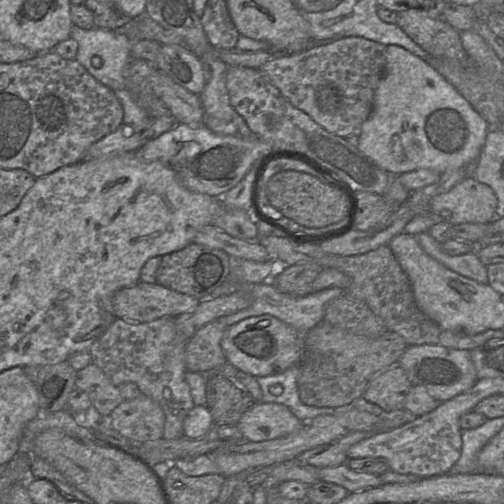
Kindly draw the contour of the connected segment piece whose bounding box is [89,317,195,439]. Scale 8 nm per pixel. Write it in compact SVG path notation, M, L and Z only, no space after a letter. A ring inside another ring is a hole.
M163 317L151 322L129 322L120 318L92 345L91 363L98 366L116 387L133 382L142 394L157 402L164 414L163 438L183 437L183 423L194 407L190 387L186 381L186 343L176 343L175 317Z

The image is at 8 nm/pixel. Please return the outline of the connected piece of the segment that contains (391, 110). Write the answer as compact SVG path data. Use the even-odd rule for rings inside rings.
M398 45L386 47L385 72L374 94L373 109L362 124L357 148L391 176L420 168L439 173L467 166L476 159L489 130L487 121L435 68Z

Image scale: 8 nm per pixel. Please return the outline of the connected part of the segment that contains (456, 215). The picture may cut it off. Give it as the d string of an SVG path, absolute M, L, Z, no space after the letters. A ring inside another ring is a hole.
M467 175L449 191L431 198L430 212L451 225L488 224L495 218L497 197L490 186Z

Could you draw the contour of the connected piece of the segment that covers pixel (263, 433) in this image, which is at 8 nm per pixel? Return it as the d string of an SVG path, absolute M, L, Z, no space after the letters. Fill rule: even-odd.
M256 402L236 424L243 439L254 442L286 436L302 425L287 406L264 402Z

